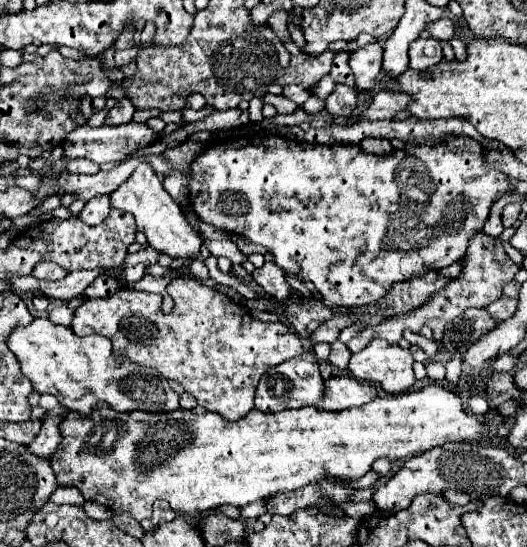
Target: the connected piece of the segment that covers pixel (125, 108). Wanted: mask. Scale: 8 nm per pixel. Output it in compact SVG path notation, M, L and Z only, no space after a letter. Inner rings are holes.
M123 97L117 107L113 107L113 109L107 111L105 123L107 125L123 125L123 123L129 123L133 119L133 113L135 113L135 105L131 103L131 99Z

